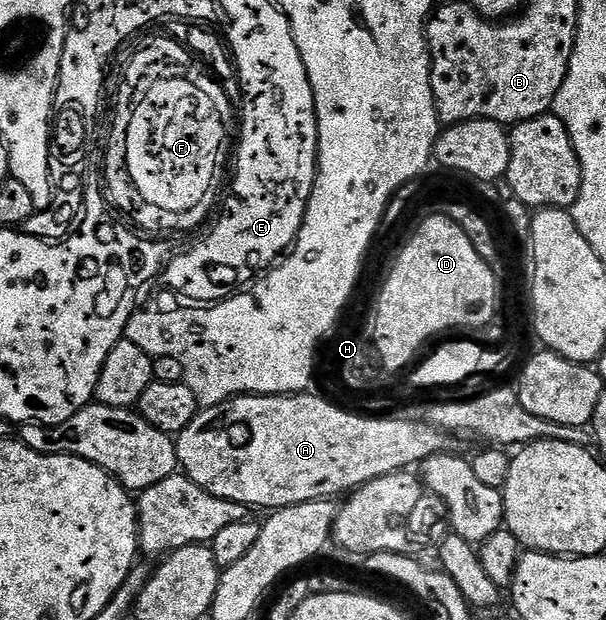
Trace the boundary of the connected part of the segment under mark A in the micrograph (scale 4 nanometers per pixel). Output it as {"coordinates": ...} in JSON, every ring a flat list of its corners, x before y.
{"coordinates":[[291,394,291,395,238,395,236,399,229,399,218,407,206,407,198,410,196,417,190,421,176,436,177,462,180,470,188,475,195,485,207,489,207,493,215,493,215,497,223,497,227,501,242,503,247,508,269,507,268,509,280,509,283,507,294,507,300,503,314,503,316,499,332,500,333,495,344,496,352,493,364,483,375,481,384,475,390,475,396,471,404,471,414,465,420,465,433,455,442,454,449,443,450,436,442,431,440,427,433,426,428,421,416,423,413,419,389,419,393,417,377,417,372,419,369,415,356,415,353,411,344,411,344,406,330,403,321,395,316,394]]}

